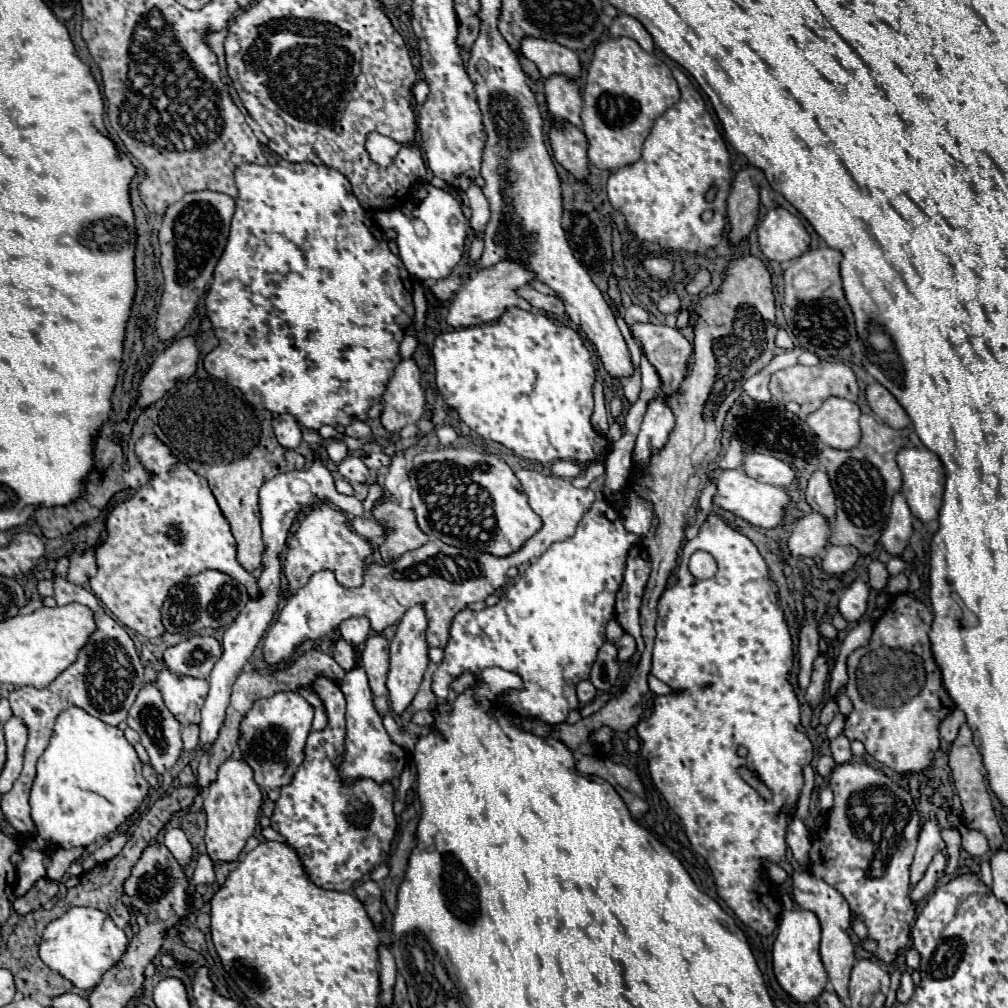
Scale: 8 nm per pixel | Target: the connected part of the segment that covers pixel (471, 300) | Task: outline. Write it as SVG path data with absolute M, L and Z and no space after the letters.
M498 262L494 268L488 270L480 270L478 274L470 276L464 286L456 292L454 300L450 302L448 308L448 316L446 322L452 328L468 328L468 326L478 326L478 324L486 324L486 322L494 322L496 318L500 318L500 314L508 308L508 306L520 306L524 310L530 310L532 306L524 298L516 296L516 288L526 286L532 280L532 272L528 272L526 268L522 268L516 262Z

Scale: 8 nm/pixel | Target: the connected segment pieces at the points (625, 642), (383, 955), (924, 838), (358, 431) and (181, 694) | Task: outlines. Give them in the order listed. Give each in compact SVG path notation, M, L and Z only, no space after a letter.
M624 634L620 640L616 640L614 642L616 644L616 648L618 648L618 660L628 660L634 652L636 652L636 642L634 642L634 638L630 636L630 634Z
M386 944L378 946L378 954L380 954L380 982L382 982L380 1000L382 1000L382 1004L390 1004L392 1002L392 986L396 980L396 964L394 964L394 956Z
M930 816L926 820L926 824L922 826L922 832L918 838L918 850L916 850L914 864L912 864L912 886L922 878L930 860L934 858L934 854L942 852L942 850L944 850L944 840L940 836L938 820L934 816Z
M354 420L354 422L346 428L346 436L356 436L356 438L360 438L360 436L366 436L366 434L370 434L370 426L368 426L366 422L360 422L360 420Z
M162 670L156 678L158 690L164 694L166 706L180 720L180 724L198 724L204 698L208 694L208 682L204 678L174 676Z

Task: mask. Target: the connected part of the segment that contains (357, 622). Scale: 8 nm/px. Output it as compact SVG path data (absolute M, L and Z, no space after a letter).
M354 616L354 618L350 618L350 620L340 622L338 630L340 630L340 636L342 636L348 644L360 646L360 644L370 636L370 630L372 630L372 628L370 628L368 618L364 618L364 616Z

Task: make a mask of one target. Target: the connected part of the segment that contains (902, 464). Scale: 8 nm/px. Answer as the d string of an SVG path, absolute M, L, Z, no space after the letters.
M904 448L898 452L898 468L902 470L902 494L906 496L906 502L912 510L912 514L928 524L930 520L938 518L938 510L942 506L942 494L944 494L944 482L946 472L936 454L932 454L926 448Z

